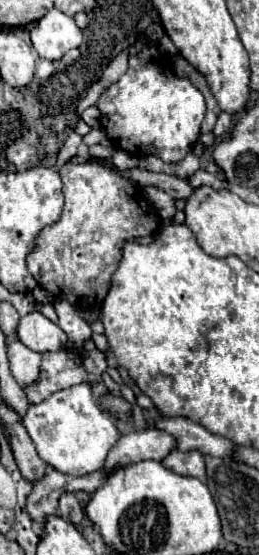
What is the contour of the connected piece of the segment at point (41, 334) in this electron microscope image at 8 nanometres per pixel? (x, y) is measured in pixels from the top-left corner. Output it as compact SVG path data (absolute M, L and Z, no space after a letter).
M37 311L21 317L17 335L25 347L37 353L57 351L63 347L63 329Z

